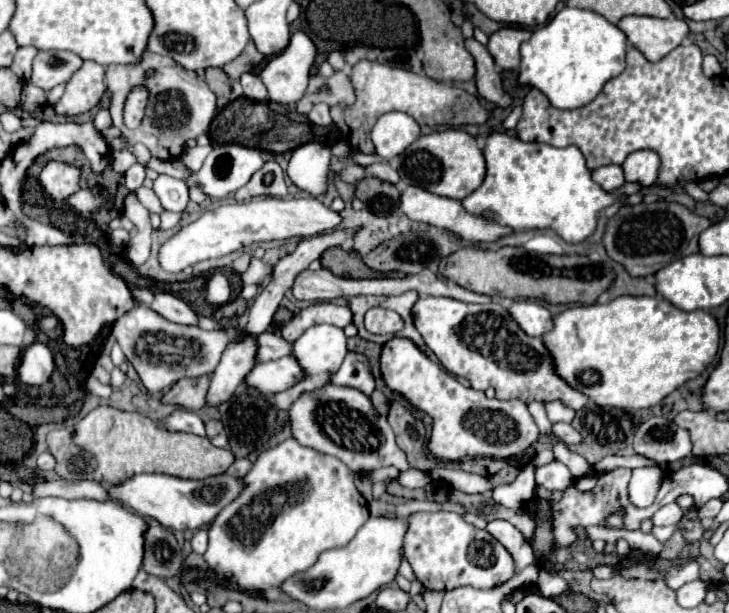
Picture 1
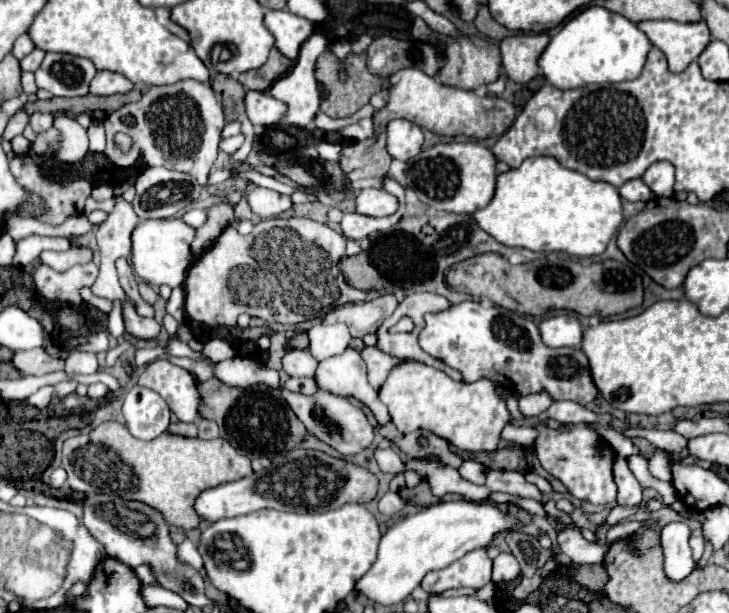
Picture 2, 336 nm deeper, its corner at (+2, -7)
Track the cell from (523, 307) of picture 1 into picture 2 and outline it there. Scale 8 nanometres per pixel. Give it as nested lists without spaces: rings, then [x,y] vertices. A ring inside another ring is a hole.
[[[557,311],[540,322],[540,334],[550,348],[580,348],[582,324],[578,316],[570,311]]]

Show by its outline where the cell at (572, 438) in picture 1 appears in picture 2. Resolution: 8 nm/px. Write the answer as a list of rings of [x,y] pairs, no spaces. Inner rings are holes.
[[[622,456],[614,460],[614,480],[618,486],[618,500],[622,506],[634,506],[642,502],[642,486],[628,468],[628,462]]]

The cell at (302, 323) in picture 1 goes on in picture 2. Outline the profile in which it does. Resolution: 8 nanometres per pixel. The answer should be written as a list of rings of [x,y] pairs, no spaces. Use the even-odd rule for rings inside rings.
[[[386,292],[368,302],[334,308],[324,322],[344,322],[354,338],[362,338],[366,334],[374,334],[382,326],[382,322],[396,310],[396,304],[396,298]]]

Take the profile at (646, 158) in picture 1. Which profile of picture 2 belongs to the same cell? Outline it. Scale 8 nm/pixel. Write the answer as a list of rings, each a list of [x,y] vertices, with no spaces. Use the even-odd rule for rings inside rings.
[[[666,160],[654,162],[644,172],[642,180],[654,190],[656,196],[672,196],[674,194],[674,166]]]

